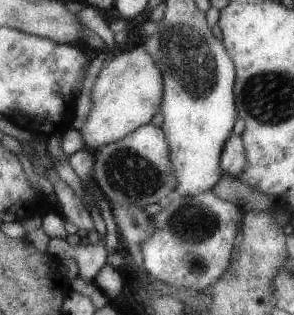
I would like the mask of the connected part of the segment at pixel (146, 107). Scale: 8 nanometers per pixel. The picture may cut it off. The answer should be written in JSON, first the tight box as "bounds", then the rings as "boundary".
{"bounds":[79,45,163,152],"boundary":[[[142,45],[132,48],[132,50],[118,52],[112,60],[104,62],[91,90],[91,109],[84,125],[79,130],[85,148],[94,152],[102,145],[113,143],[124,138],[124,136],[136,130],[140,125],[150,123],[152,116],[160,112],[162,89],[163,80],[160,71],[154,64],[148,51],[145,51]]]}

